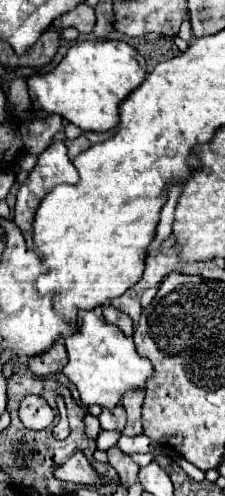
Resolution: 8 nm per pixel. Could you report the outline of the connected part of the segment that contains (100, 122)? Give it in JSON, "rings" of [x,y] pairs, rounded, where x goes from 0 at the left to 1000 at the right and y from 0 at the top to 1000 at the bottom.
{"rings":[[[387,79],[342,83],[227,147],[138,155],[129,171],[156,220],[262,228],[369,264],[484,264],[529,248],[520,212],[547,204],[547,192],[582,188],[636,159],[644,119],[600,95],[529,79]]]}

